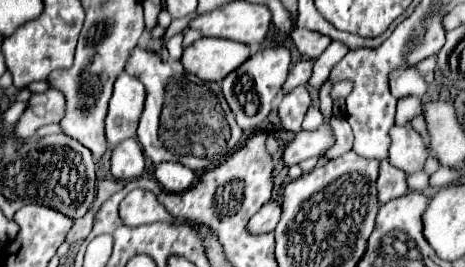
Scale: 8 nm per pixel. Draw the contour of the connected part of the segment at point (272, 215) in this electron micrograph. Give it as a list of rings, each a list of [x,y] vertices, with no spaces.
[[[271,200],[249,220],[247,228],[253,234],[263,234],[267,230],[273,230],[279,224],[279,218],[281,218],[281,202]]]

